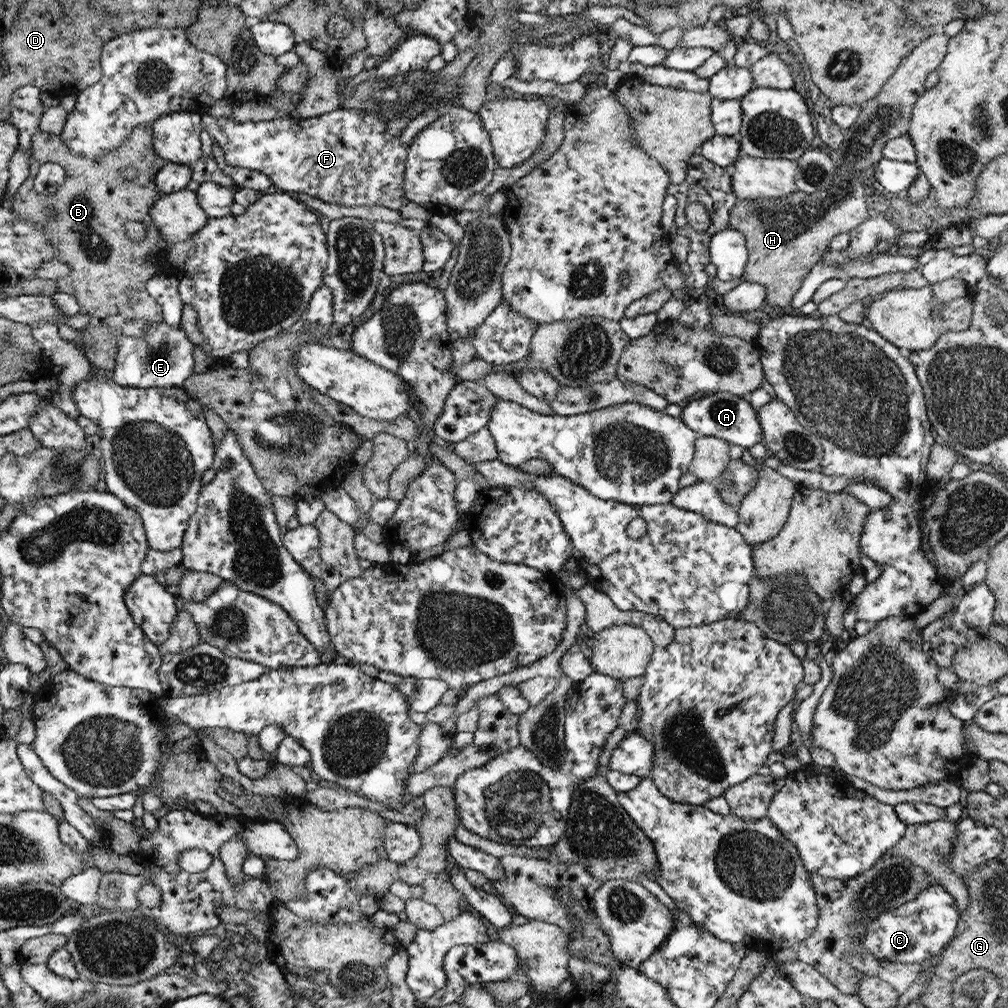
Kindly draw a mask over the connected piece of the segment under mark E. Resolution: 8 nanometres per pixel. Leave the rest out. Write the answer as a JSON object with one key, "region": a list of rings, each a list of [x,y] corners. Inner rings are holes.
{"region":[[[167,322],[154,323],[146,330],[146,338],[117,337],[118,352],[112,380],[120,386],[147,388],[182,387],[194,374],[194,343],[180,327]]]}

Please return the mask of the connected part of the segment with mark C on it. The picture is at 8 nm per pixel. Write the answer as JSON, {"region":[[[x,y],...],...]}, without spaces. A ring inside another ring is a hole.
{"region":[[[931,884],[916,896],[915,900],[883,912],[867,924],[867,936],[857,941],[862,941],[862,946],[876,960],[884,964],[921,964],[932,956],[942,953],[956,937],[956,929],[961,925],[959,907],[955,904],[955,898],[939,884]]]}

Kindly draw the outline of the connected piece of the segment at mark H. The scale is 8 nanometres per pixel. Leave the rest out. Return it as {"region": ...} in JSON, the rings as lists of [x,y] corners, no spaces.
{"region":[[[938,30],[936,34],[928,35],[896,69],[890,80],[882,88],[878,97],[874,97],[861,107],[858,118],[850,129],[846,130],[844,141],[838,148],[842,164],[835,167],[835,179],[830,188],[819,190],[812,195],[804,194],[797,190],[789,196],[782,198],[767,198],[766,200],[742,200],[735,204],[729,212],[729,224],[744,234],[747,245],[747,264],[741,276],[746,282],[761,284],[765,288],[765,302],[768,306],[786,308],[794,300],[795,294],[804,282],[805,277],[811,272],[813,266],[827,252],[830,240],[842,232],[850,232],[868,217],[871,199],[868,187],[863,183],[865,178],[862,171],[870,166],[875,166],[883,157],[882,147],[889,140],[907,135],[911,114],[918,97],[925,91],[926,76],[932,70],[937,70],[947,53],[947,46],[951,37]]]}

